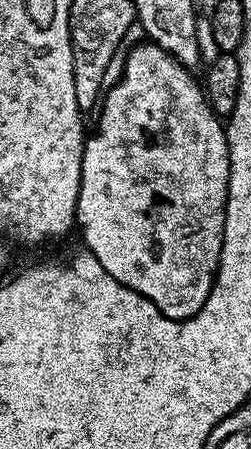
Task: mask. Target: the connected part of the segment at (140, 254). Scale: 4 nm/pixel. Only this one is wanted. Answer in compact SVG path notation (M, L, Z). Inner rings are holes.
M145 41L143 45L136 46L129 52L120 79L113 84L112 91L108 90L103 95L102 105L98 110L100 119L96 122L96 131L93 134L91 131L90 137L85 141L75 225L78 230L80 226L80 234L88 245L85 246L87 253L93 254L98 264L102 264L102 268L106 268L106 272L110 272L110 276L118 280L118 284L126 284L126 288L146 296L146 300L153 302L164 318L184 322L187 318L195 316L202 308L202 304L206 304L206 296L210 296L212 285L216 283L216 273L220 270L220 253L224 239L224 205L228 199L230 180L228 135L225 123L208 107L201 83L197 79L195 82L188 75L191 74L189 67L183 66L176 58L171 58L162 47L156 46L153 42Z

